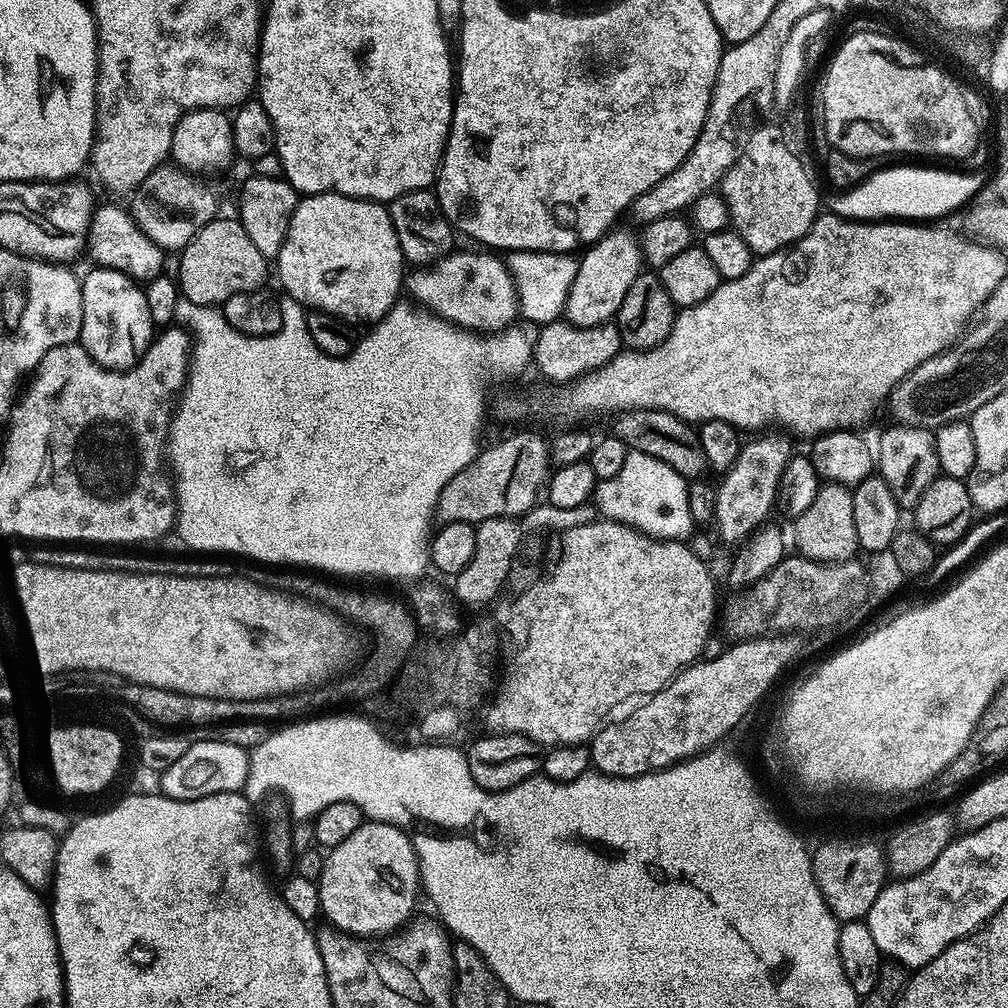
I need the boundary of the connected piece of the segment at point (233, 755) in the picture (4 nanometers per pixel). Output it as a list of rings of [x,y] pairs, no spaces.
[[[197,740],[189,750],[168,768],[159,773],[159,791],[175,800],[197,800],[210,794],[240,792],[250,775],[250,752],[230,742]]]

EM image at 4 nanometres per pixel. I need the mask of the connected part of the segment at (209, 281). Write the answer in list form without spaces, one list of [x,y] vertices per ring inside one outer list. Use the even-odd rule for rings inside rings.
[[[223,218],[211,220],[209,224],[202,226],[202,230],[198,230],[198,234],[186,247],[179,249],[178,256],[180,256],[178,287],[181,297],[195,304],[223,306],[230,298],[234,298],[234,294],[263,289],[265,287],[264,279],[267,278],[268,272],[270,276],[269,257],[264,256],[255,248],[254,242],[250,242],[246,230],[240,224],[239,219],[236,218],[232,218],[232,220],[223,220]]]

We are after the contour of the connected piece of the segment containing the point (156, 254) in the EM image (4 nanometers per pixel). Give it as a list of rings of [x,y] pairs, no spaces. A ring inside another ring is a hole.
[[[104,204],[93,211],[86,233],[86,252],[92,255],[92,264],[97,268],[113,268],[126,274],[137,282],[147,282],[165,271],[165,249],[150,239],[132,217],[127,207],[119,208],[116,204]]]

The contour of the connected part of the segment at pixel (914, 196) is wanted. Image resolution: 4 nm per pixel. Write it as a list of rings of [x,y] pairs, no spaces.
[[[884,166],[879,171],[865,177],[857,186],[841,191],[838,196],[827,197],[833,213],[846,220],[861,222],[880,222],[885,218],[911,218],[916,222],[928,222],[931,216],[944,216],[947,212],[963,209],[973,199],[972,195],[986,184],[986,176],[980,172],[947,172],[944,168],[889,168]]]

